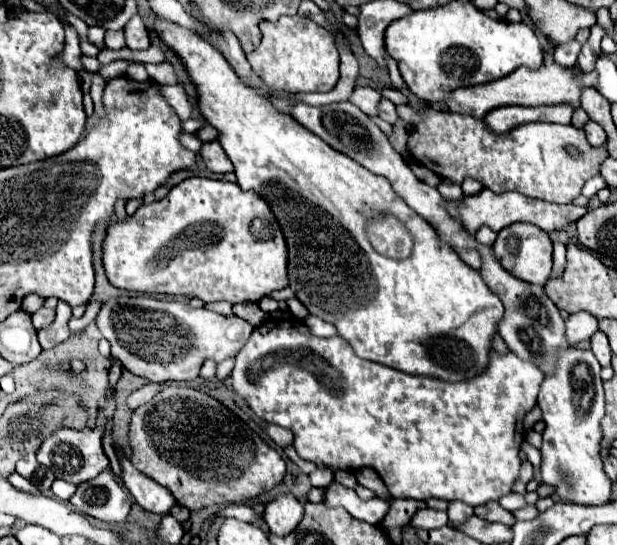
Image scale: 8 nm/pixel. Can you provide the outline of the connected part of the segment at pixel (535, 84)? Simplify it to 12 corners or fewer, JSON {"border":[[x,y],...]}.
{"border":[[544,52],[538,70],[460,88],[434,108],[484,118],[498,106],[580,108],[594,70],[576,74]]}

